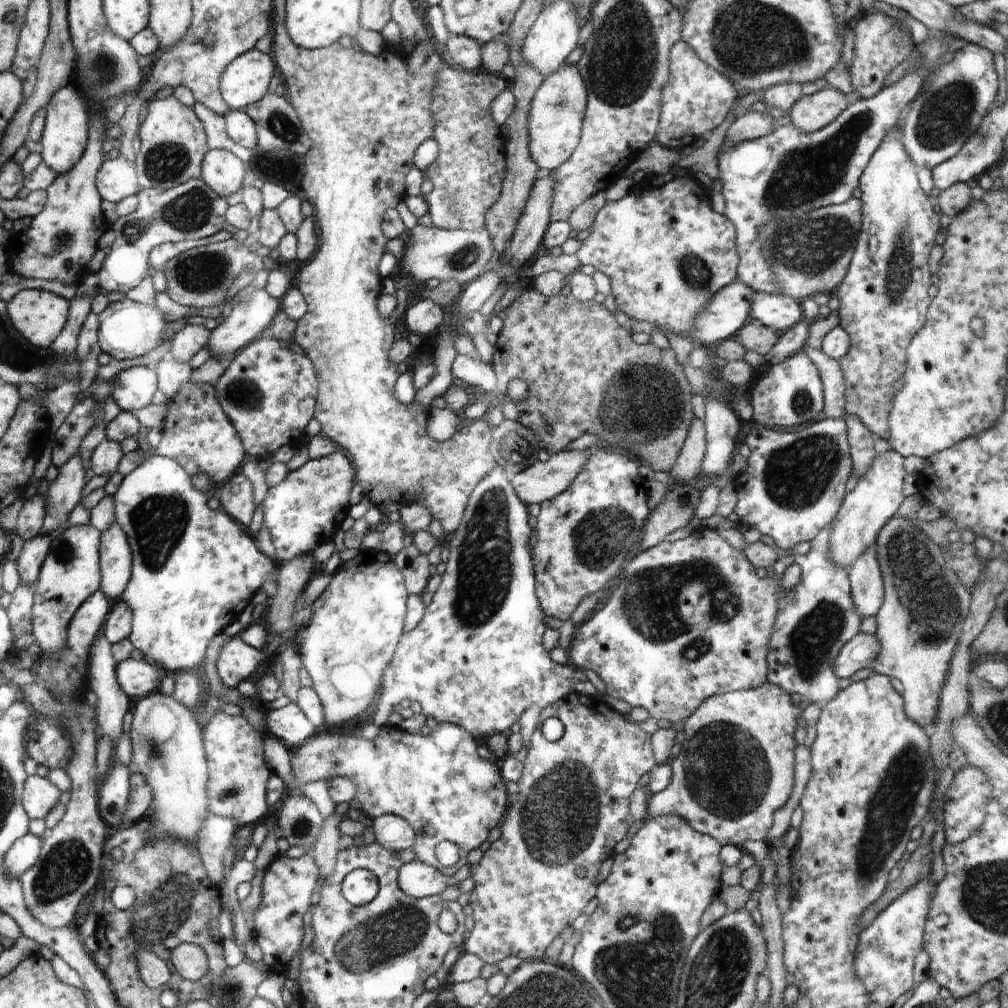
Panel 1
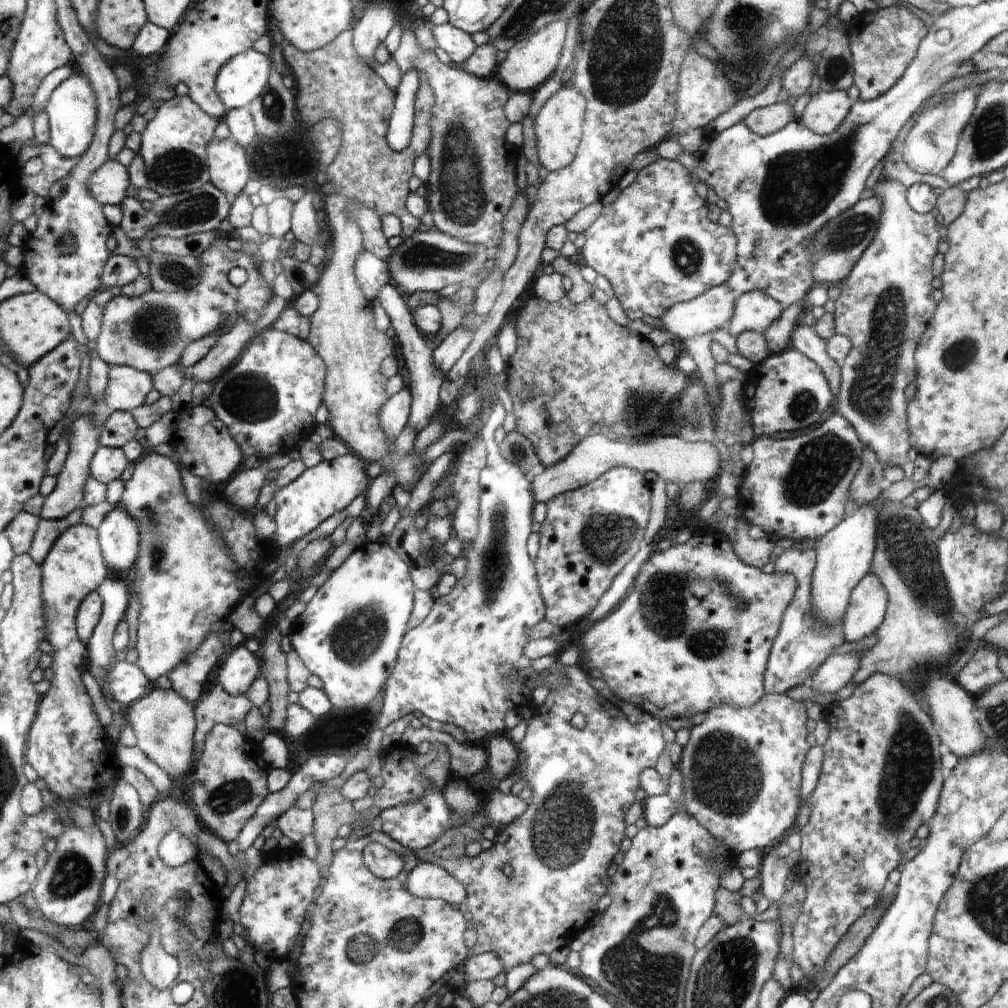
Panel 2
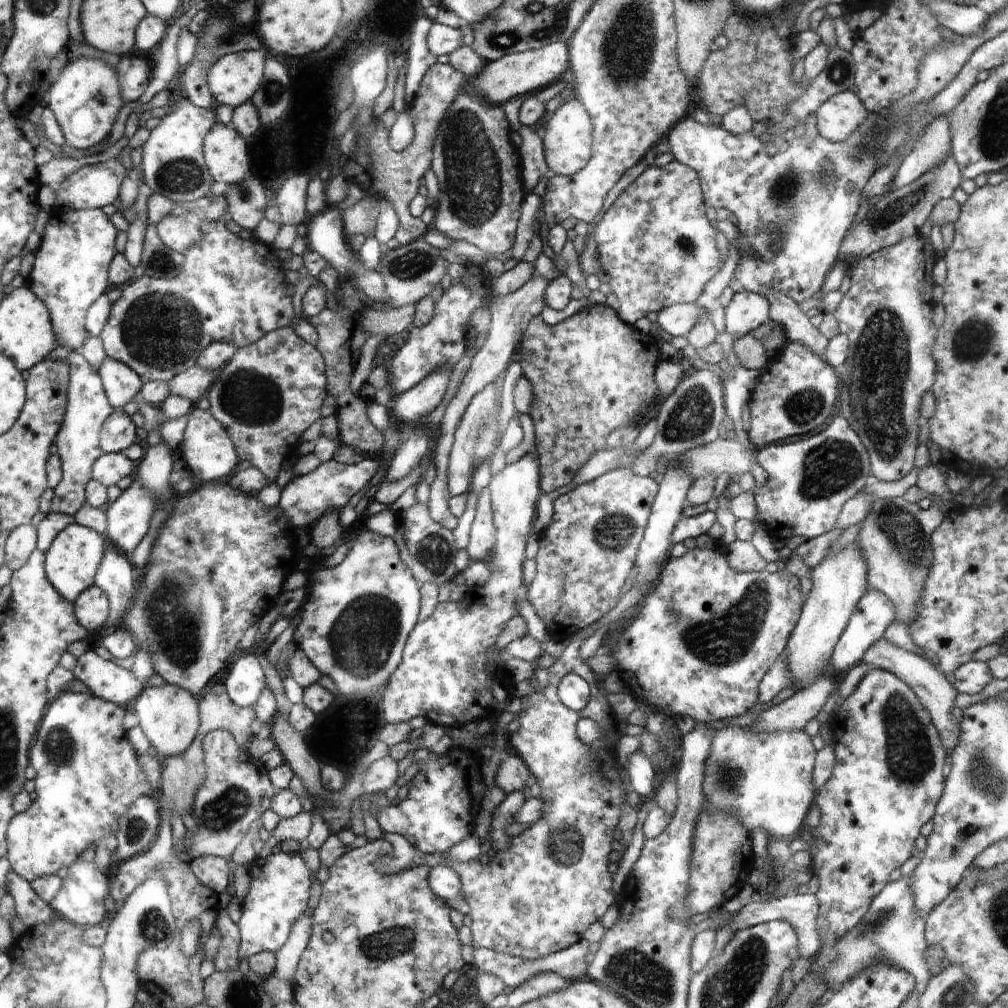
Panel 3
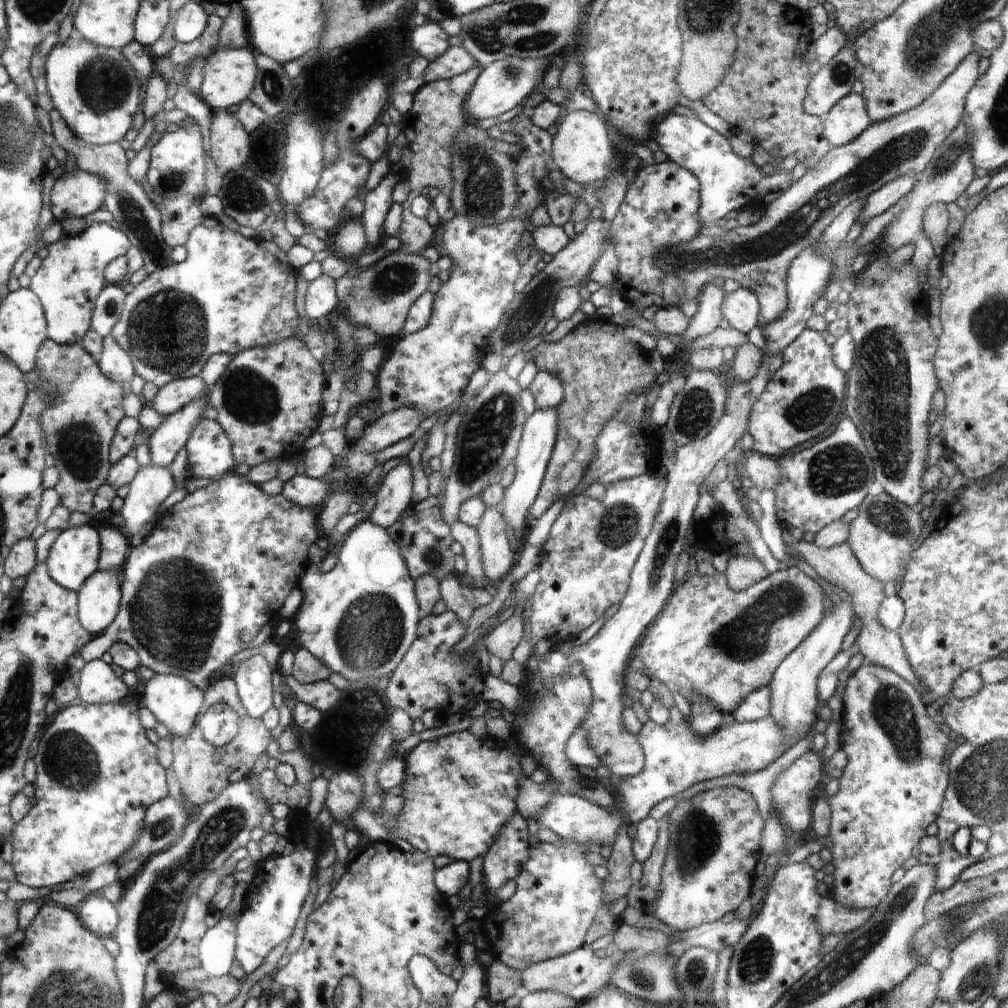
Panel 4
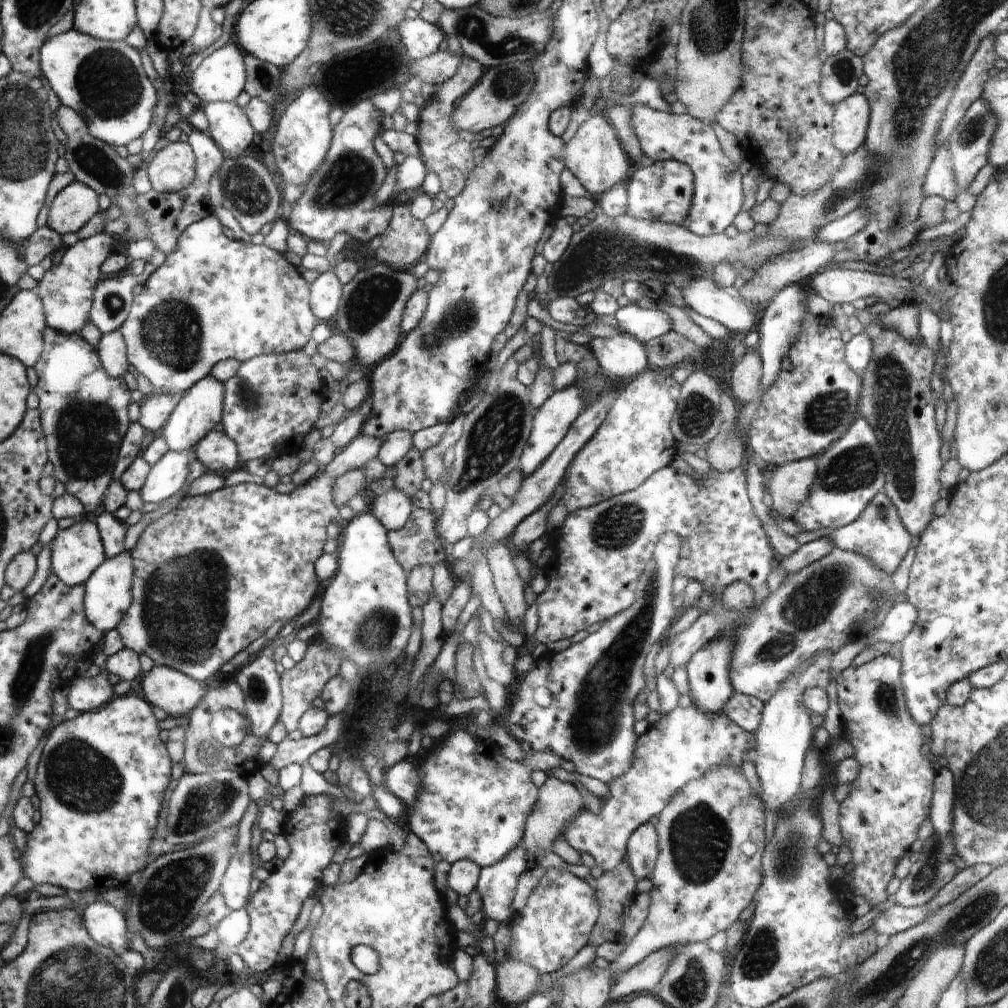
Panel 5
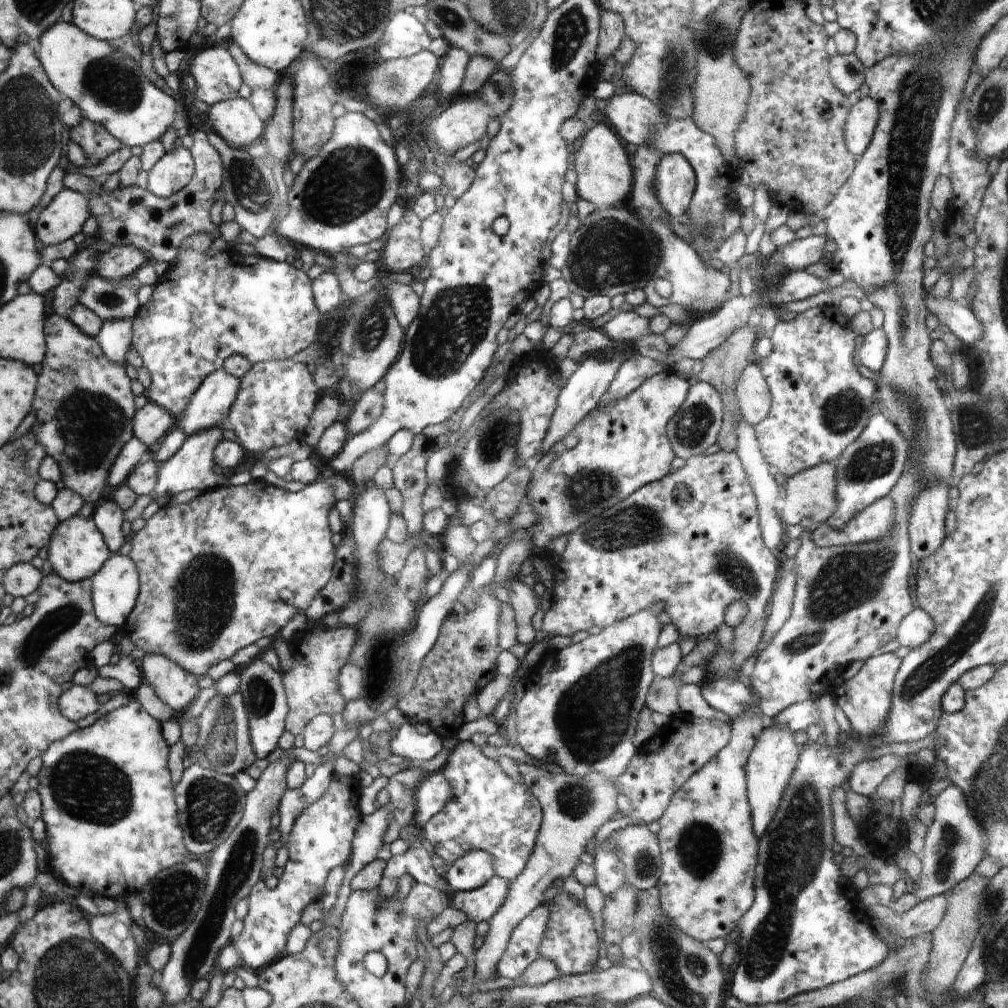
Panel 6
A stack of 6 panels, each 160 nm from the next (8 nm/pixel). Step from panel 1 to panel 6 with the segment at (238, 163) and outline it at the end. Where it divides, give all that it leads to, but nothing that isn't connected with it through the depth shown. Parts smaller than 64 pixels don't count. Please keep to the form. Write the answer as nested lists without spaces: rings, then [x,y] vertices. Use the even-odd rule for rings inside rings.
[[[238,97],[213,104],[208,118],[216,133],[230,146],[244,150],[261,141],[265,122],[249,99]]]

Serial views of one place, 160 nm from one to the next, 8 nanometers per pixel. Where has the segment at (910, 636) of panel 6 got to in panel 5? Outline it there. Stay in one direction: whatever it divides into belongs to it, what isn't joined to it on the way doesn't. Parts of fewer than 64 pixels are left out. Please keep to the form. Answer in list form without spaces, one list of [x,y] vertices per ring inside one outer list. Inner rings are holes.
[[[898,601],[892,606],[890,612],[886,612],[882,624],[875,631],[875,636],[879,641],[902,643],[902,640],[910,633],[910,630],[916,626],[916,622],[918,622],[916,608],[908,602]]]

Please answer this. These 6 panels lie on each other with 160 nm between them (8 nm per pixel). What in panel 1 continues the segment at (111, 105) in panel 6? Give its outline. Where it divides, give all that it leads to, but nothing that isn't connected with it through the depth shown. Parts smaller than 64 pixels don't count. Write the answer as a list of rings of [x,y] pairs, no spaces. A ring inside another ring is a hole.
[[[69,84],[58,89],[45,106],[47,113],[42,136],[40,137],[42,160],[58,174],[68,172],[81,160],[88,146],[88,118],[86,118],[86,98]]]

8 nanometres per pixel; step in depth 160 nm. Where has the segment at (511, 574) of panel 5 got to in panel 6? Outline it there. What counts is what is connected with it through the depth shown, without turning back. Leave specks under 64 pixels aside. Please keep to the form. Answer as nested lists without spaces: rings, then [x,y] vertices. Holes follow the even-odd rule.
[[[518,579],[507,584],[510,594],[510,606],[515,612],[515,621],[518,629],[518,642],[532,644],[536,631],[532,627],[532,617],[539,607],[539,600],[530,587]]]

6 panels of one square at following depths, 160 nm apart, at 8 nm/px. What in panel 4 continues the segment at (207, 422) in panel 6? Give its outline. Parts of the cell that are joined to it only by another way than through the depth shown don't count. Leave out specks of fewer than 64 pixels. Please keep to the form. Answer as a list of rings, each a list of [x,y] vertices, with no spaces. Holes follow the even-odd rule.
[[[206,395],[190,402],[186,408],[166,417],[154,430],[149,444],[152,466],[166,468],[173,463],[174,456],[185,448],[186,442],[190,439],[190,432],[202,418],[207,403]]]

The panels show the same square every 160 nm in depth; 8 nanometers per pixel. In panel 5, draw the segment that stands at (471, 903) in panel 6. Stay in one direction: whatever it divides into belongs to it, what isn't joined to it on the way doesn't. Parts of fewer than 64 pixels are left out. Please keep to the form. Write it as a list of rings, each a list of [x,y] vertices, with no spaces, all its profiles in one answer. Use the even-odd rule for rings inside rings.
[[[524,842],[514,848],[504,860],[484,866],[480,870],[476,888],[480,892],[482,908],[487,920],[498,924],[506,923],[514,915],[511,904],[521,874],[528,870],[529,853]]]

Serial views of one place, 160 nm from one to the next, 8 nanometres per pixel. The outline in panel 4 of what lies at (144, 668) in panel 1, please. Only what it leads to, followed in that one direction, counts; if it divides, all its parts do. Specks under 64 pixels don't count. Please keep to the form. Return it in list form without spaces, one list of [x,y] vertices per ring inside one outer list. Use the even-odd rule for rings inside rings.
[[[101,659],[86,662],[77,686],[77,701],[85,704],[120,703],[129,694],[125,681]]]

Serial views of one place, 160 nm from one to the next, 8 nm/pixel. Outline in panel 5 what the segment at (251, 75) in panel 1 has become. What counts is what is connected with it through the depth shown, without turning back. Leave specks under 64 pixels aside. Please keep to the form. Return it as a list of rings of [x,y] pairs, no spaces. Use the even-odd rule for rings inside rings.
[[[222,46],[206,56],[192,74],[191,97],[196,102],[233,102],[245,90],[244,56],[236,46]]]

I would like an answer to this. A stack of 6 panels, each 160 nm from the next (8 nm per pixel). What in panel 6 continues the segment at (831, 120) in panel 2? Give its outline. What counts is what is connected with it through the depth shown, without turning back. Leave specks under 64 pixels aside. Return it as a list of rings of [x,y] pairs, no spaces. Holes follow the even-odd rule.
[[[868,96],[851,106],[843,135],[847,150],[858,160],[869,147],[879,119],[879,106]]]

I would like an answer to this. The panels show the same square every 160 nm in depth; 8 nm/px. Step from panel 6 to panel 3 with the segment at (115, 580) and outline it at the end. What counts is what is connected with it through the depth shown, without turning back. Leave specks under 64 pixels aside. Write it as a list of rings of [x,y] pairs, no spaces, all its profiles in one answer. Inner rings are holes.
[[[96,585],[88,588],[73,602],[77,621],[86,632],[100,633],[109,617],[109,598]]]

